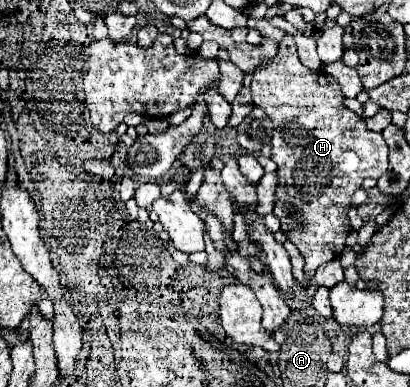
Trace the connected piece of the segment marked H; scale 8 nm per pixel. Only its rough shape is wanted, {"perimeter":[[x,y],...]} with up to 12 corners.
{"perimeter":[[290,34],[254,72],[274,124],[274,214],[306,278],[342,254],[380,132],[302,66]]}

